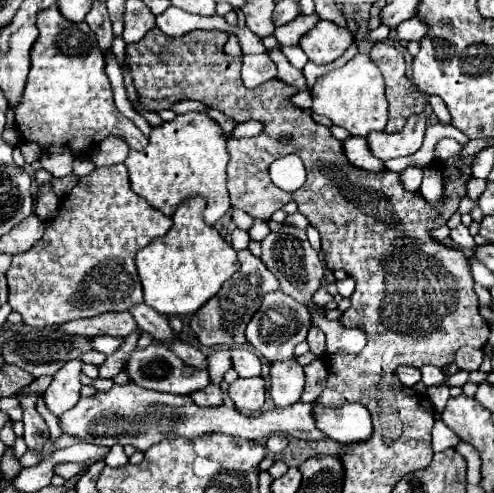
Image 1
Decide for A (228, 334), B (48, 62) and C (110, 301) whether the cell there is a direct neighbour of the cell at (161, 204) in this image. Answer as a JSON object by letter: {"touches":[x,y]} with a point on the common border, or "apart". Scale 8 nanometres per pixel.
{"A":"apart","B":{"touches":[143,147]},"C":{"touches":[139,194]}}

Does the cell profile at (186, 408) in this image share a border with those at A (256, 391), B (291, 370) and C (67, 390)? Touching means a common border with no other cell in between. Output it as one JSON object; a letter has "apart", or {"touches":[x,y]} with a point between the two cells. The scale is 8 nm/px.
{"A":{"touches":[240,412]},"B":{"touches":[287,406]},"C":{"touches":[70,408]}}

